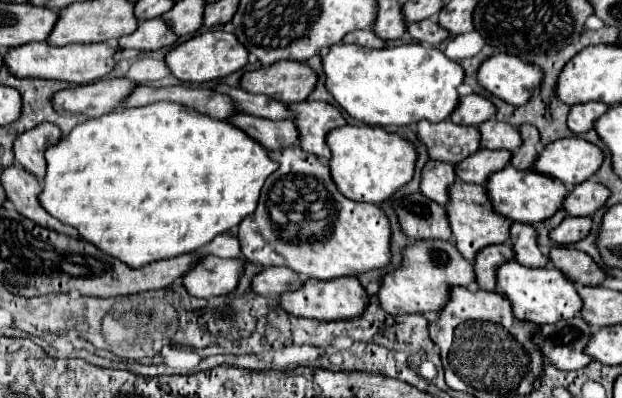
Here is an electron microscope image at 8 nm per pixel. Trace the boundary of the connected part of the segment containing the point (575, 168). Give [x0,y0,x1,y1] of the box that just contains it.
[534,135,602,189]

